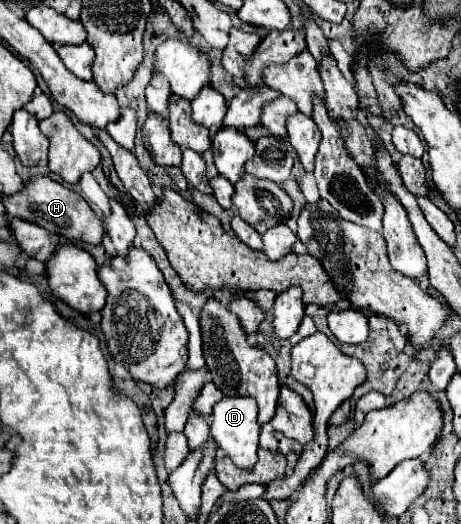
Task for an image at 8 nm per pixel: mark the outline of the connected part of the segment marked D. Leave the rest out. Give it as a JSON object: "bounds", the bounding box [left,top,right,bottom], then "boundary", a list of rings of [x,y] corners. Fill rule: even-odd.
{"bounds":[211,397,259,467],"boundary":[[[223,397],[211,413],[211,435],[217,445],[225,451],[225,455],[237,467],[251,467],[257,463],[259,449],[259,423],[257,423],[257,403],[253,397]]]}

